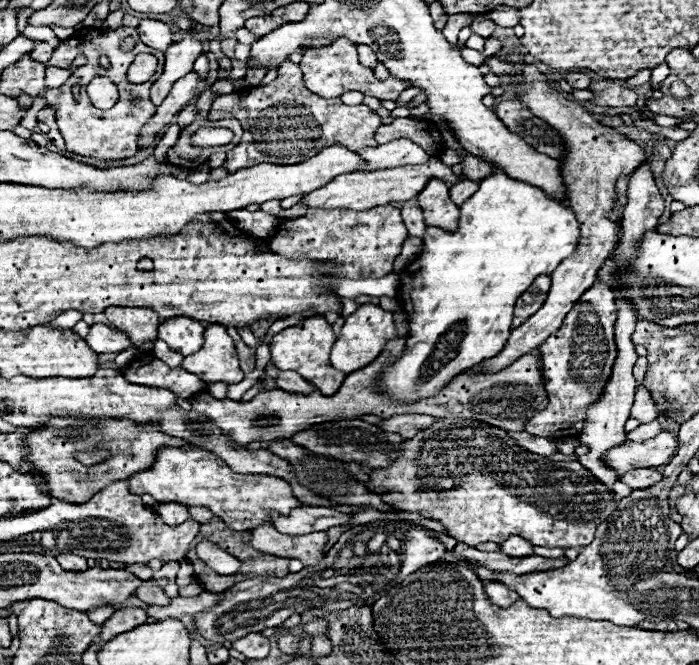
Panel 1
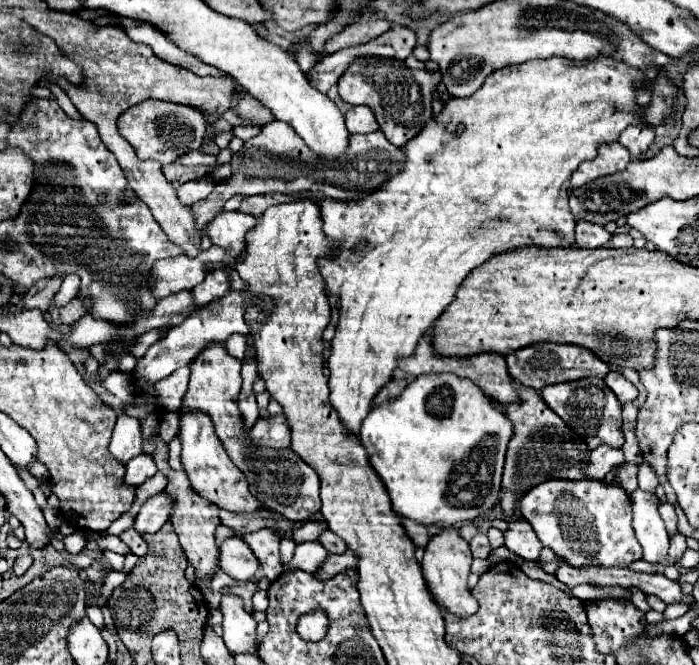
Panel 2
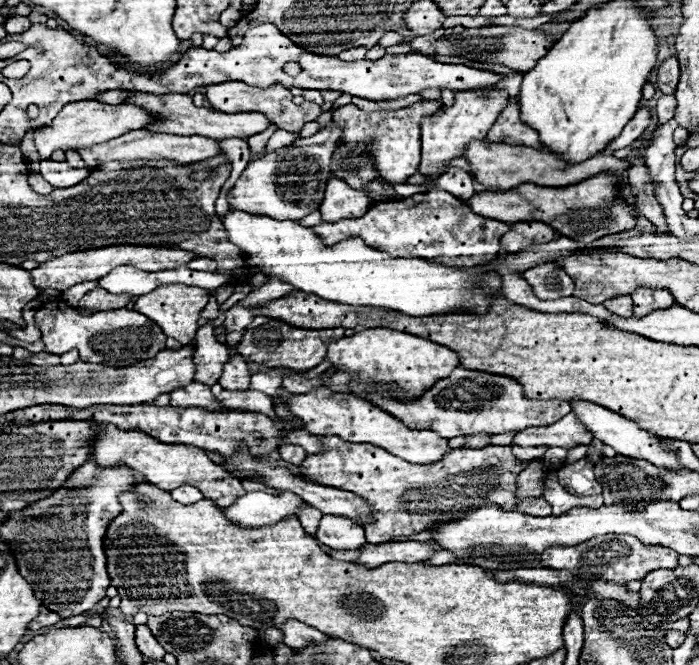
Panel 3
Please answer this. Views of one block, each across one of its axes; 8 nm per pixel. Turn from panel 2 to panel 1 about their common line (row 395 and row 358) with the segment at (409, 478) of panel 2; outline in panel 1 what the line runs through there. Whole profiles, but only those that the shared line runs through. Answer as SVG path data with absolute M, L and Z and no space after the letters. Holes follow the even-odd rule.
M494 166L494 172L484 178L480 182L480 188L476 190L476 194L472 198L468 198L462 208L460 208L460 226L456 232L446 232L442 228L436 228L436 226L428 226L426 228L426 236L424 236L424 250L422 254L408 264L408 268L400 274L400 292L398 292L398 300L402 302L404 310L408 312L410 316L410 336L408 336L408 342L406 342L406 348L404 348L404 354L400 356L400 360L392 366L386 366L384 372L380 374L378 378L378 384L380 384L380 390L384 390L384 394L388 394L390 398L394 400L404 400L404 402L416 402L420 398L426 398L426 396L432 396L432 394L438 394L454 376L458 376L462 370L468 370L472 366L476 366L478 362L482 362L484 358L492 358L500 352L500 348L504 346L504 342L508 342L508 334L512 330L512 312L514 312L514 304L518 300L518 296L528 290L528 286L534 282L536 276L540 274L552 274L552 270L556 270L556 266L568 258L576 246L578 246L578 238L580 238L580 228L578 228L578 222L576 222L576 214L570 206L566 206L564 202L548 196L546 192L542 192L540 188L536 186L530 186L526 182L520 182L520 180L514 180L514 178L508 178L508 174L504 174L504 170L500 170L498 166Z

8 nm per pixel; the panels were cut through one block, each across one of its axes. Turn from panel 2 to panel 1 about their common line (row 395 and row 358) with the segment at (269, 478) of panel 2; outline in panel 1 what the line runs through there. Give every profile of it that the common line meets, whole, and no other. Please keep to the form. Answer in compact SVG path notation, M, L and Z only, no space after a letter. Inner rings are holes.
M220 324L206 326L202 350L186 356L182 368L186 368L192 374L198 374L198 378L208 384L212 382L238 384L244 378L244 372L240 370L238 364L234 340Z

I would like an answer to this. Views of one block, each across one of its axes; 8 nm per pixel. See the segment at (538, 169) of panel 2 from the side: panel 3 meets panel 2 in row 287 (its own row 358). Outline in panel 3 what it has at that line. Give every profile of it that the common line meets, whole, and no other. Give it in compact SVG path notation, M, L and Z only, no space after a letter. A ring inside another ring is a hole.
M370 328L370 330L362 330L362 332L356 332L354 336L350 338L342 338L338 342L332 342L328 346L328 362L336 368L336 370L342 370L346 374L352 374L352 382L350 382L350 388L358 394L368 394L368 386L372 382L376 384L394 384L398 390L402 390L410 400L416 400L420 398L426 390L432 388L432 384L436 384L438 380L444 380L448 378L448 374L452 374L454 368L460 366L460 360L458 360L458 354L452 352L450 348L444 348L436 342L430 342L426 338L418 338L418 336L412 336L412 334L406 334L406 332L398 332L398 330L390 330L390 328Z

